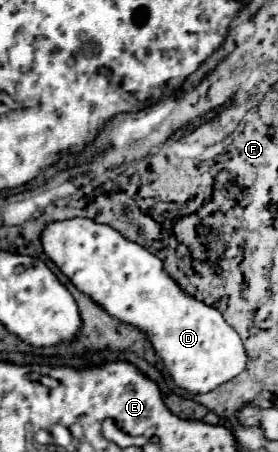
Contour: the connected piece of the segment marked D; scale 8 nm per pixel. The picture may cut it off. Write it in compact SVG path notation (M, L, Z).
M68 218L68 220L50 222L44 226L40 234L40 242L46 256L62 270L62 274L70 278L70 282L78 290L88 294L96 304L104 306L106 312L110 312L114 318L128 322L150 336L156 352L164 360L166 370L170 372L174 382L184 390L192 394L210 392L244 370L248 358L236 330L226 324L226 320L216 308L206 306L204 302L198 302L192 296L184 294L180 286L164 272L162 262L146 248L126 240L110 226L98 224L92 218Z

